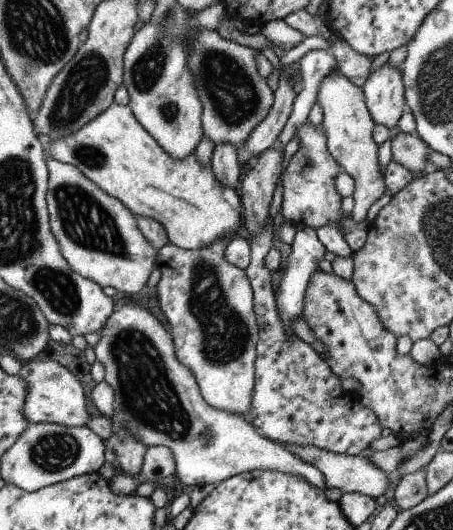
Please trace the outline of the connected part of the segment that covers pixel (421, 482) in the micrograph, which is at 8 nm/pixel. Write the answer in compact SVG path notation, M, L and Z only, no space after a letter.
M417 470L401 477L393 491L391 502L399 505L402 510L408 510L420 504L428 495L426 473Z

